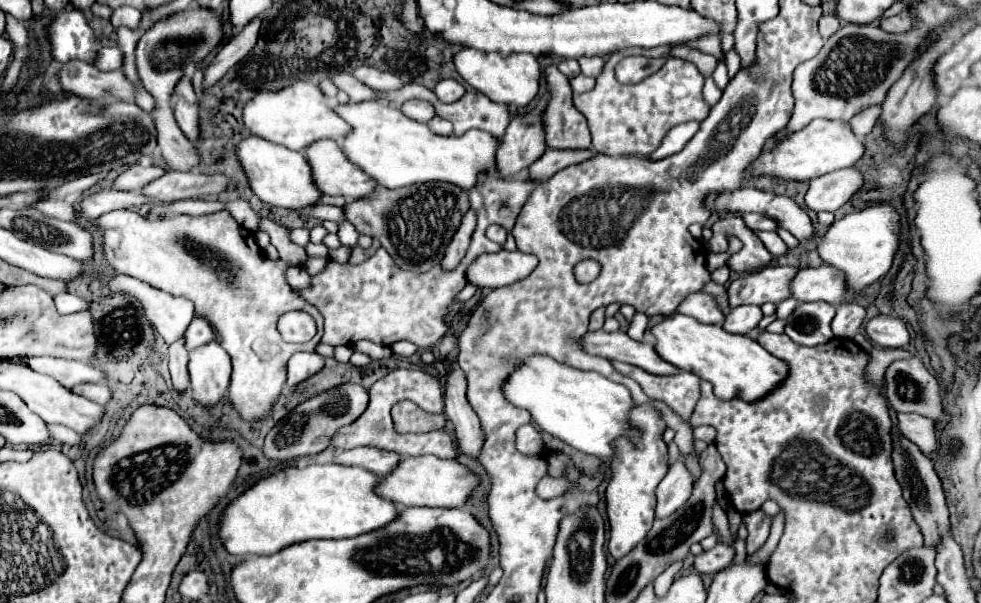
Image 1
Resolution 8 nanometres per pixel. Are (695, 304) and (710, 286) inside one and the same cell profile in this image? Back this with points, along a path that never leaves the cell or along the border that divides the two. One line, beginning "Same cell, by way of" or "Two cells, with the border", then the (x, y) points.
Two cells, with the border (702, 290), (716, 297), (716, 300), (718, 300), (718, 304), (720, 304), (720, 306), (723, 308), (724, 314), (726, 316)

